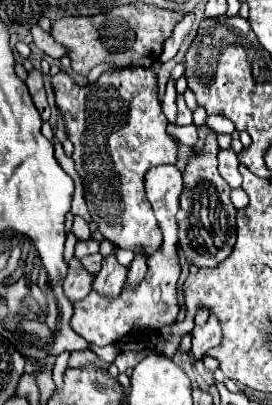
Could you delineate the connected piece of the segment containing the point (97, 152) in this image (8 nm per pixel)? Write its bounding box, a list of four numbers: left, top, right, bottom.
[52,68,178,256]

